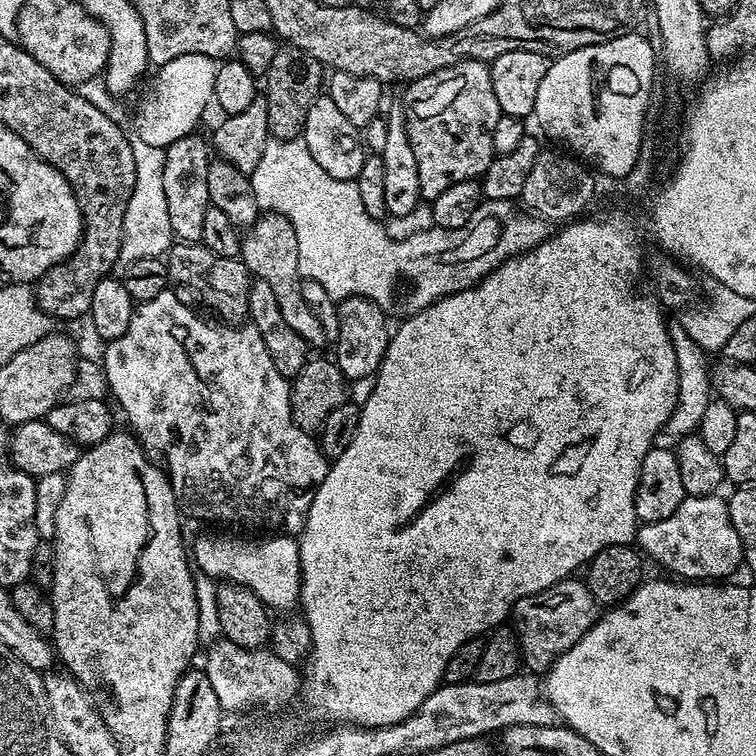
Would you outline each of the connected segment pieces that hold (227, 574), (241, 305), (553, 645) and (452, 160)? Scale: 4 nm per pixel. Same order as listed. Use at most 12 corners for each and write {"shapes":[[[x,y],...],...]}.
{"shapes":[[[204,536],[190,556],[263,604],[300,603],[300,545]],[[202,242],[168,250],[169,281],[190,286],[235,323],[254,277],[240,257]],[[560,580],[513,606],[529,673],[547,673],[598,618],[587,583]],[[489,65],[411,81],[421,197],[483,177],[502,115]]]}

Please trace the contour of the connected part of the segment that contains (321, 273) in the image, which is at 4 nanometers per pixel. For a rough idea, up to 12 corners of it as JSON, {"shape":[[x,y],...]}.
{"shape":[[302,138],[251,178],[285,216],[301,277],[337,302],[409,309],[471,288],[550,235],[513,201],[392,240]]}

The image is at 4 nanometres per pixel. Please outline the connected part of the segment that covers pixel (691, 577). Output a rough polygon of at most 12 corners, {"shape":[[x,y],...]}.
{"shape":[[720,494],[685,495],[640,524],[651,563],[688,582],[731,577],[744,558]]}

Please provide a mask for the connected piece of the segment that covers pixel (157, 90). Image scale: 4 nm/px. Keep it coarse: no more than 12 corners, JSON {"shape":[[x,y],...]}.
{"shape":[[217,61],[159,65],[134,112],[135,139],[166,149],[213,103]]}

